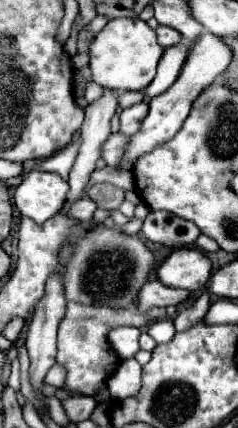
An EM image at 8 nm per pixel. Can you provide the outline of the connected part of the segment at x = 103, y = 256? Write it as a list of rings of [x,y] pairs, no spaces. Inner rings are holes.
[[[92,230],[88,232],[76,248],[76,256],[66,264],[66,316],[60,322],[58,328],[58,364],[62,364],[68,374],[66,374],[66,388],[74,394],[84,394],[84,396],[94,396],[94,392],[102,386],[106,386],[106,380],[110,378],[110,374],[118,368],[118,354],[110,348],[110,344],[106,342],[106,334],[110,328],[116,326],[148,326],[154,320],[166,318],[166,310],[164,308],[154,308],[146,314],[140,314],[136,310],[136,298],[138,298],[138,290],[144,282],[150,280],[150,272],[154,270],[154,256],[152,252],[144,246],[144,242],[136,236],[126,236],[118,230]]]

